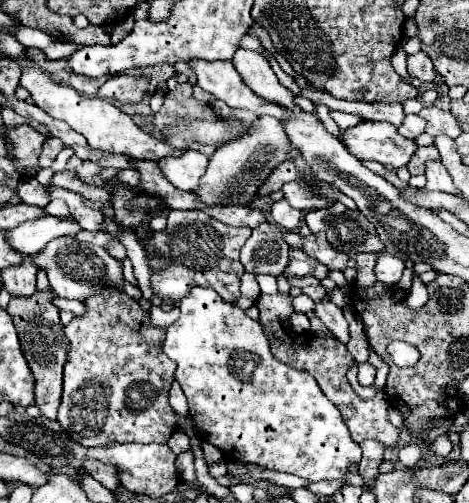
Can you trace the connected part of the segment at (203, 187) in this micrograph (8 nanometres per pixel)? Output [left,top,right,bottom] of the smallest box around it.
[191,115,291,207]

